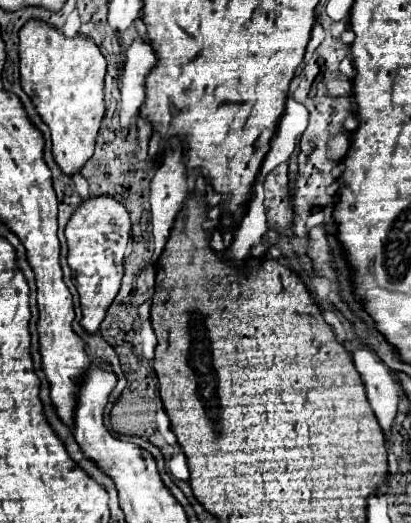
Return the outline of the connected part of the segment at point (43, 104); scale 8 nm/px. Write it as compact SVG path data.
M41 19L27 21L23 25L23 29L19 31L19 57L21 57L21 85L23 85L25 93L33 99L43 121L51 129L55 161L63 169L63 173L73 175L93 155L99 125L101 125L101 119L105 115L103 91L105 91L107 61L91 37L85 37L85 35L67 37L61 29L53 27L51 23L45 23Z

